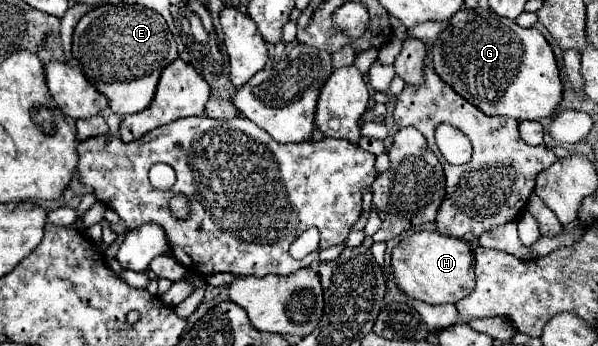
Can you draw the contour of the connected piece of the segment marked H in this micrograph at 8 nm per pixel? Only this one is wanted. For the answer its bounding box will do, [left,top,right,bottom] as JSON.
[391,231,475,305]

